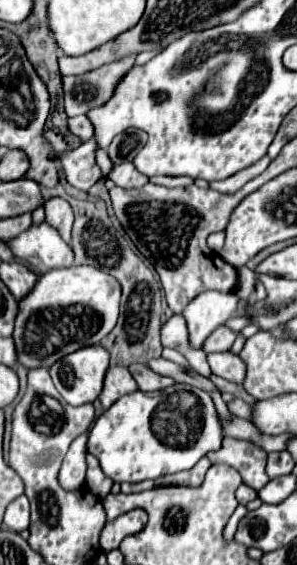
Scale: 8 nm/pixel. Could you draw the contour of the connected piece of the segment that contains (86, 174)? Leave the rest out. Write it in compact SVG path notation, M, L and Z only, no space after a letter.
M91 138L79 148L65 152L61 158L57 158L59 166L69 176L69 184L75 186L77 190L87 192L103 176L95 164L95 152L97 152L97 146L95 146L95 140Z

